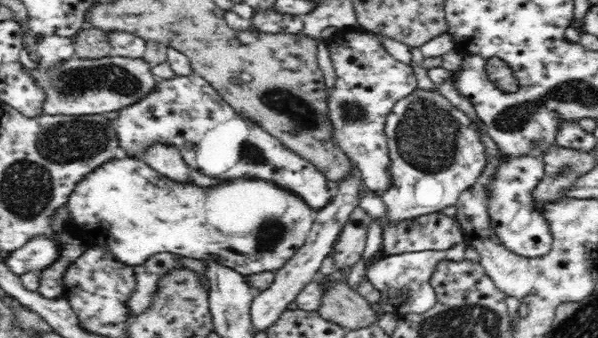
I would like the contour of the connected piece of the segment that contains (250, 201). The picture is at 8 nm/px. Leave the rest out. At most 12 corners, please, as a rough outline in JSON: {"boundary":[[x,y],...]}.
{"boundary":[[110,159],[66,206],[135,267],[169,252],[277,272],[315,210],[271,181],[211,187]]}

